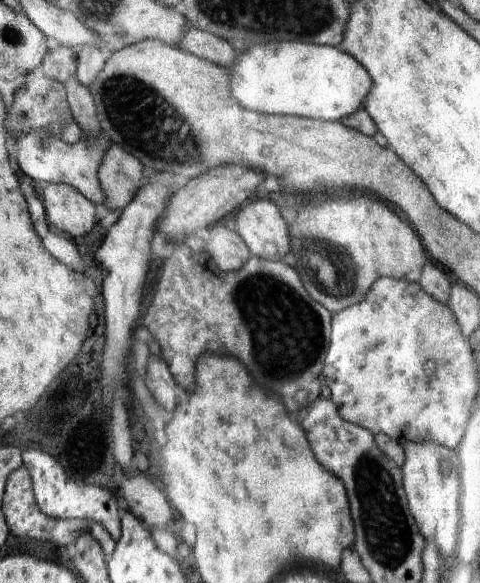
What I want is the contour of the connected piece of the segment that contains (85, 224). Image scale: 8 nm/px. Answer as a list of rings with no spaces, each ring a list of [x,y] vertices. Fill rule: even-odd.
[[[49,183],[43,205],[49,224],[72,236],[88,234],[98,223],[96,205],[68,183]]]

